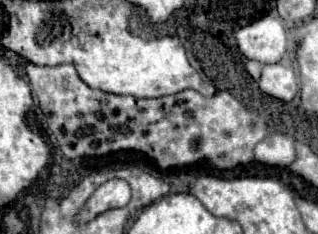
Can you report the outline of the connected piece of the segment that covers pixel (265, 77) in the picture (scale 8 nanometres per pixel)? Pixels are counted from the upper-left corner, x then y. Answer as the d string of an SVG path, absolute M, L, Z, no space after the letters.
M274 63L274 65L264 65L262 67L262 79L260 79L260 89L276 99L282 101L292 101L298 95L298 79L292 67L284 63Z

